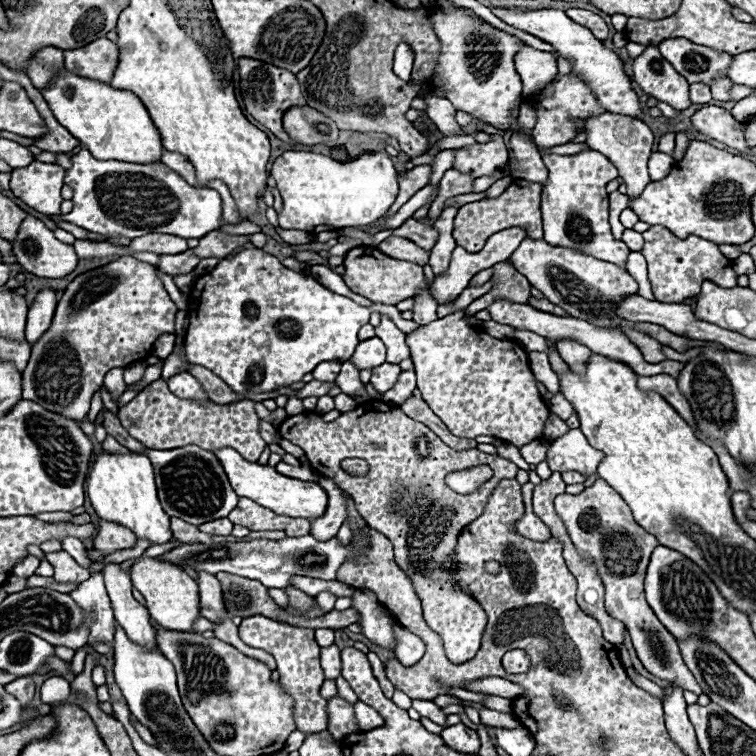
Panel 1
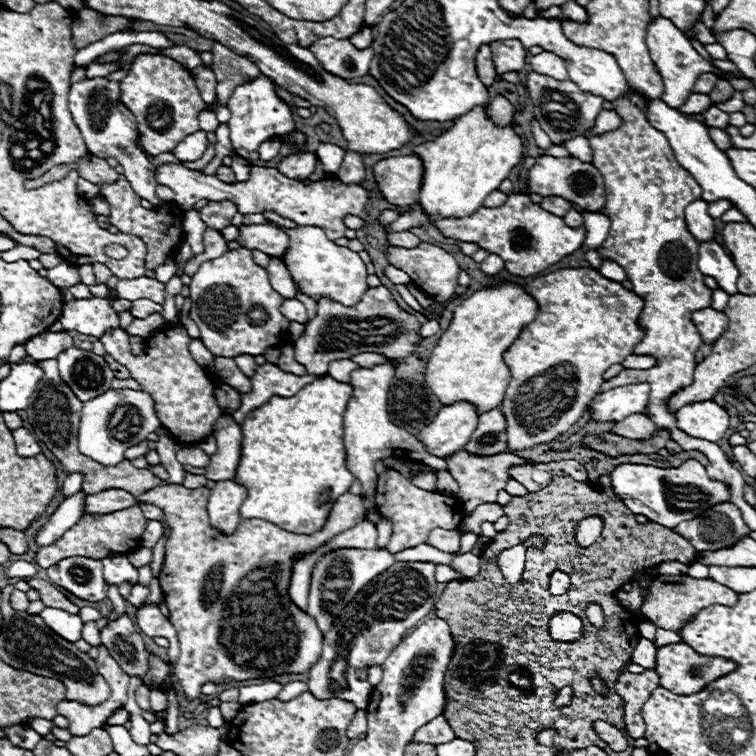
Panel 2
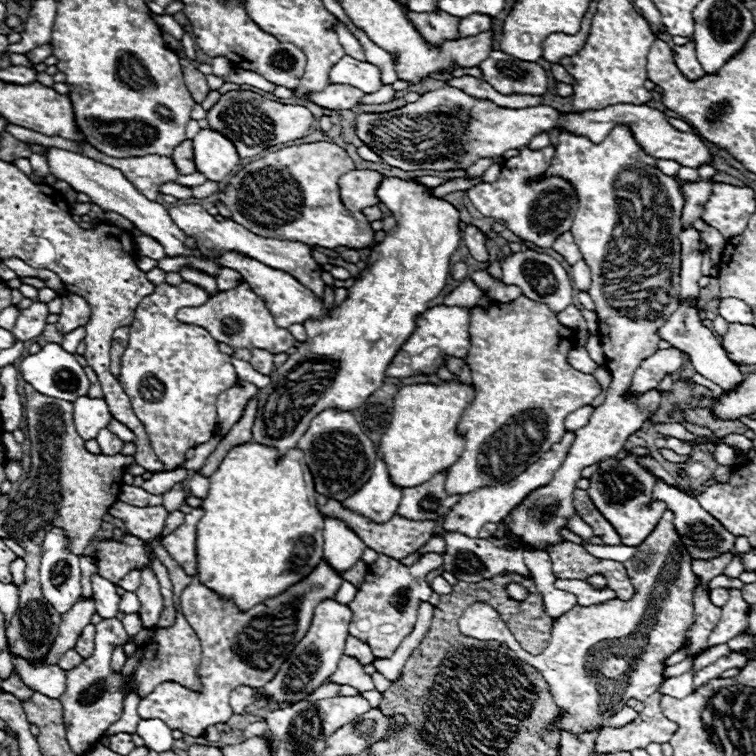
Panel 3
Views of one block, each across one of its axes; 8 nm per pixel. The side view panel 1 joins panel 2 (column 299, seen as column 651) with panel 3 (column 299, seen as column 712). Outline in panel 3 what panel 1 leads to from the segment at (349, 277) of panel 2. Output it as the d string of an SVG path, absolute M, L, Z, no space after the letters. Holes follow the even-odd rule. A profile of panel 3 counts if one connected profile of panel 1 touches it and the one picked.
M184 204L176 206L176 226L186 234L192 236L198 242L198 250L204 254L204 258L196 258L196 256L176 256L176 258L162 258L158 260L158 266L164 268L164 272L180 272L182 266L192 266L200 272L206 272L210 276L216 276L220 266L216 264L216 258L222 252L240 252L252 260L258 260L270 268L278 268L282 272L288 272L290 276L294 276L302 286L306 286L308 290L312 290L318 298L324 296L324 282L320 278L320 266L314 262L314 258L310 256L310 246L304 244L296 244L290 240L276 240L276 238L260 238L252 232L248 232L246 228L242 228L240 224L236 224L234 220L214 220L212 214L208 214L202 206L198 204Z

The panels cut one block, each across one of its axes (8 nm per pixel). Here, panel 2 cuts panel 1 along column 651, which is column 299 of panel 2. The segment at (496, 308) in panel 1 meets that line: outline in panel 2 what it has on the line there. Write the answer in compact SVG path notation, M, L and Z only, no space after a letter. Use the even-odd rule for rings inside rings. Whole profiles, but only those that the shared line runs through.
M292 340L288 344L282 344L280 346L280 358L276 362L284 372L294 372L296 376L304 376L306 374L306 368L302 364L296 362L294 358L294 346L292 346Z

